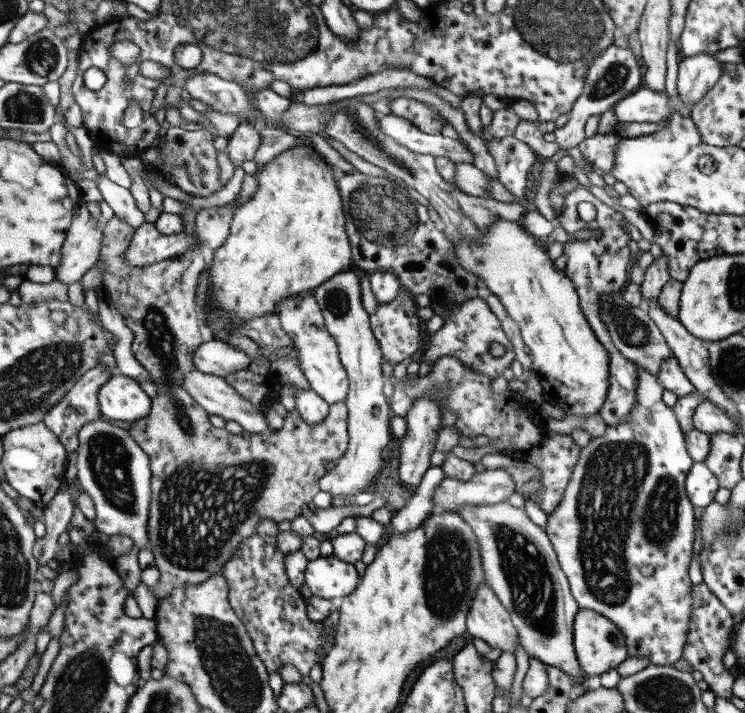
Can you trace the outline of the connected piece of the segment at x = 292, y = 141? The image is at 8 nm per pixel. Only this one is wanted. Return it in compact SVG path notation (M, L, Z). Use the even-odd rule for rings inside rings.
M271 126L262 130L260 134L262 134L262 146L254 158L259 171L287 149L297 148L300 144L312 144L310 138L306 136L297 138L281 130L271 128Z

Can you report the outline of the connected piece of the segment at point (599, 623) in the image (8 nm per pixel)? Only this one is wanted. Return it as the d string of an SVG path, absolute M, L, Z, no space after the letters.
M580 609L573 624L573 645L576 647L577 658L583 671L590 677L600 676L612 668L617 668L629 656L625 634L614 625L605 615L595 610Z

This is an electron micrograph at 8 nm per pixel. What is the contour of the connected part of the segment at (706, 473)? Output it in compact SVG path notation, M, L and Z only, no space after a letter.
M704 462L694 463L685 481L685 490L694 507L706 507L714 501L719 489L718 480Z

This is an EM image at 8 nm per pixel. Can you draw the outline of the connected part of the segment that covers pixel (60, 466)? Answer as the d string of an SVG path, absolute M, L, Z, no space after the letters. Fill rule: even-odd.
M45 423L34 424L18 430L13 430L2 437L4 442L4 455L2 464L9 484L21 495L31 499L42 508L49 507L62 488L68 484L66 478L66 464L68 464L69 450L61 438Z

